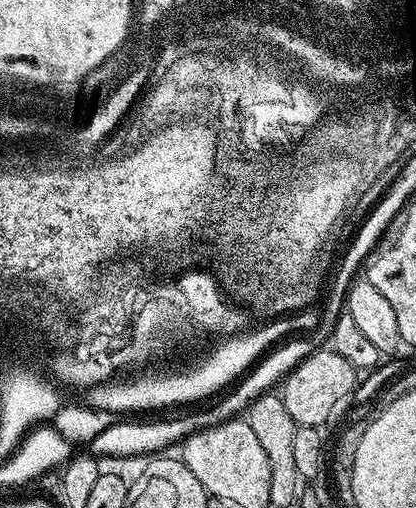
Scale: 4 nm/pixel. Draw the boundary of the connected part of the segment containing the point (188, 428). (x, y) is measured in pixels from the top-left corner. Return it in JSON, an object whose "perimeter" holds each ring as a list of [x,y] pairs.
{"perimeter":[[[300,333],[298,336],[292,337],[290,340],[284,341],[282,344],[276,345],[274,348],[267,350],[267,352],[265,354],[263,354],[263,356],[261,358],[259,358],[259,360],[257,362],[255,362],[255,364],[253,366],[251,366],[251,368],[249,370],[247,370],[247,372],[245,374],[243,374],[243,376],[241,378],[239,378],[238,381],[236,381],[234,383],[233,389],[230,392],[224,393],[222,395],[222,397],[220,397],[218,399],[218,401],[220,400],[220,402],[217,403],[216,406],[211,406],[208,408],[208,410],[199,410],[196,412],[196,414],[187,414],[184,416],[184,418],[161,418],[161,417],[165,417],[165,416],[159,416],[159,417],[156,417],[156,418],[159,418],[156,420],[156,422],[123,422],[123,421],[127,421],[127,420],[117,420],[117,421],[115,421],[114,424],[112,424],[111,427],[105,428],[105,430],[103,432],[101,432],[99,435],[97,435],[97,437],[95,437],[94,439],[92,439],[89,442],[89,448],[91,448],[91,449],[89,449],[90,453],[99,460],[104,460],[104,458],[135,458],[138,456],[138,454],[147,454],[146,456],[158,455],[160,452],[166,451],[166,450],[163,450],[166,448],[166,446],[171,446],[174,444],[174,442],[175,442],[175,445],[182,443],[183,439],[189,437],[190,434],[194,434],[195,431],[197,431],[197,430],[206,430],[207,427],[209,427],[209,426],[217,426],[217,425],[219,425],[220,422],[226,422],[228,420],[234,419],[236,416],[242,415],[244,413],[244,411],[246,411],[247,407],[250,406],[251,403],[253,403],[257,399],[259,399],[259,397],[261,397],[262,394],[266,394],[268,392],[274,391],[276,389],[276,387],[278,387],[280,385],[280,383],[282,383],[283,379],[286,378],[287,375],[289,375],[293,372],[293,368],[296,367],[296,364],[299,361],[299,358],[300,359],[308,358],[308,356],[311,353],[313,353],[314,350],[320,349],[320,346],[321,346],[321,344],[320,344],[319,340],[316,339],[312,333]]]}

